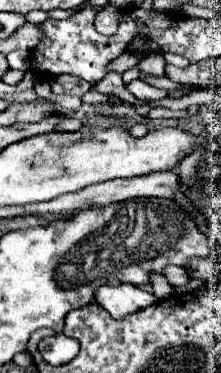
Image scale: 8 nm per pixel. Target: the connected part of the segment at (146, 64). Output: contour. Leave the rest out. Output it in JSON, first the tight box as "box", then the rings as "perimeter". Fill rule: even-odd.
{"box":[138,54,166,78],"perimeter":[[[146,54],[138,62],[138,68],[140,68],[138,78],[144,78],[144,76],[160,78],[160,76],[164,76],[164,66],[166,66],[166,62],[164,62],[162,54]]]}

